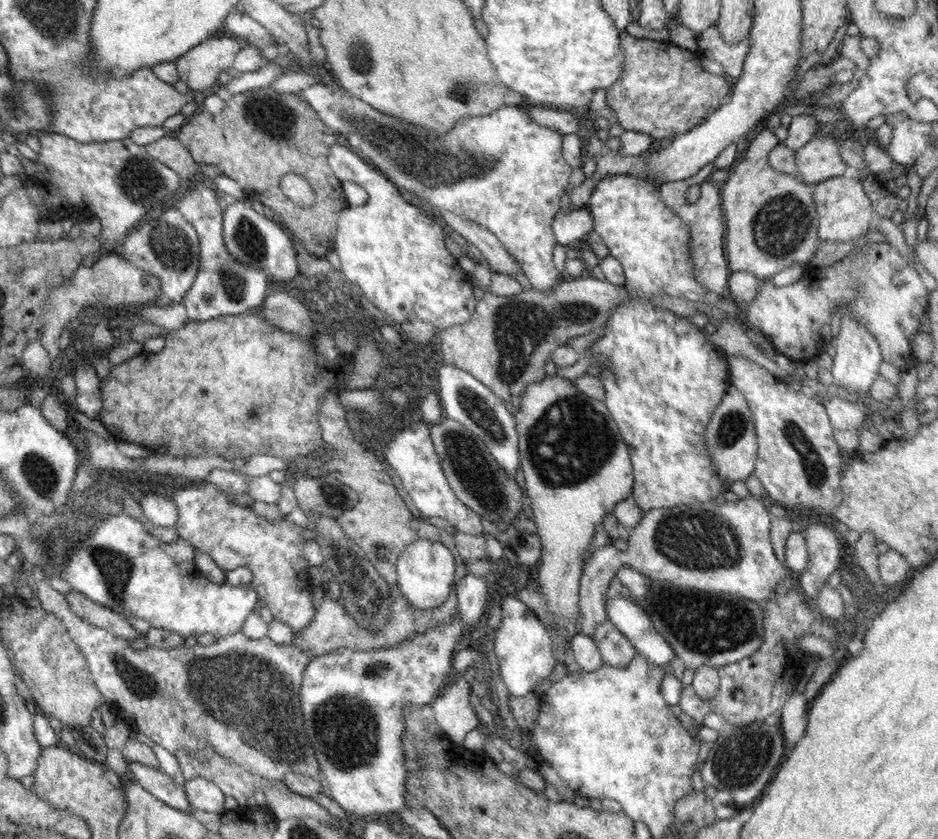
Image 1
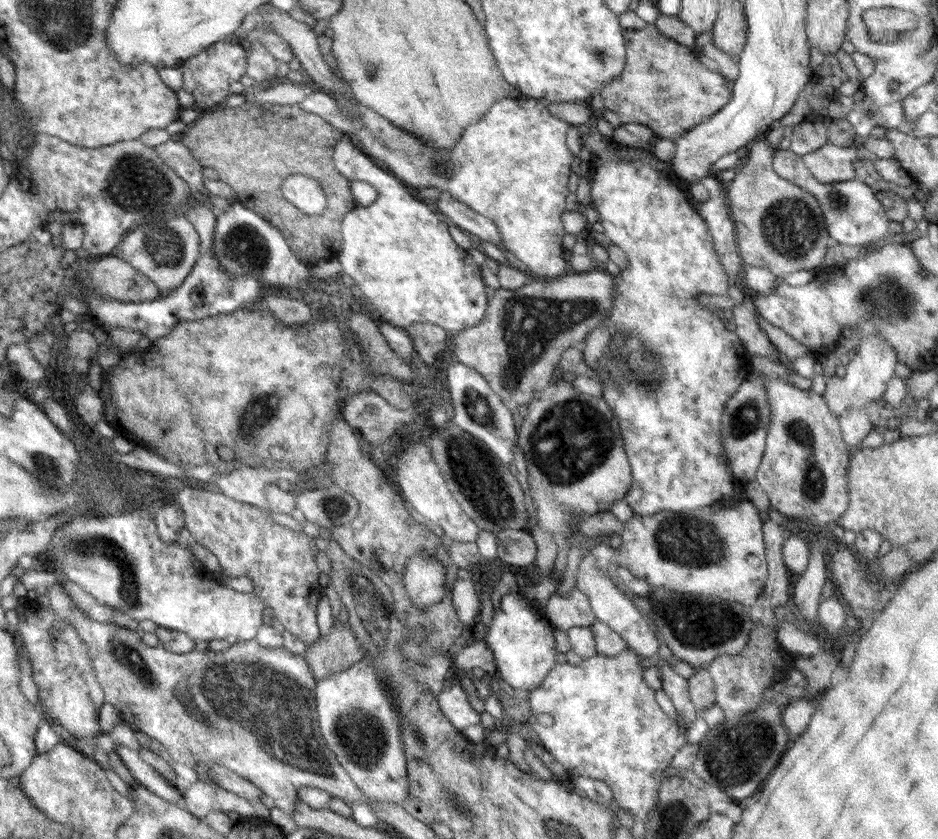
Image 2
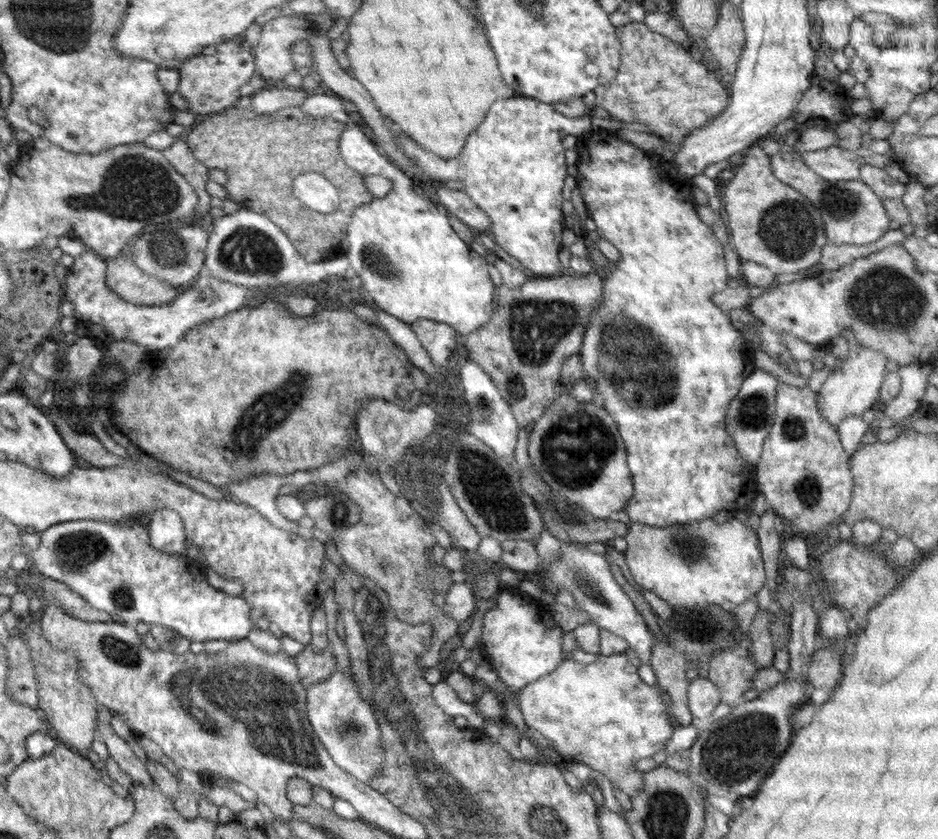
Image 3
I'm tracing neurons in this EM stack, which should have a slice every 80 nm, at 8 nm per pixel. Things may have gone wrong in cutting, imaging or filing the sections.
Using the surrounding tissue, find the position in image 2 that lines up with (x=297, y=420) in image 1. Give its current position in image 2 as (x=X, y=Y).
(x=296, y=423)

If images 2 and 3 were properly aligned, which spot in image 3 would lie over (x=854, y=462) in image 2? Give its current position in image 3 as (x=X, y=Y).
(x=852, y=458)

